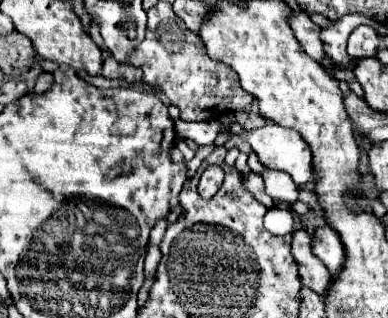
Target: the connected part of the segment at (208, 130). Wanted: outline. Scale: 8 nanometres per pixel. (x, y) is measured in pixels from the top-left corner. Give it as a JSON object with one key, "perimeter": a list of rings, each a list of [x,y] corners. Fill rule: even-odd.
{"perimeter":[[[214,119],[212,121],[204,121],[204,123],[176,121],[176,133],[196,141],[198,145],[210,145],[216,139],[216,135],[220,133],[220,125]]]}

